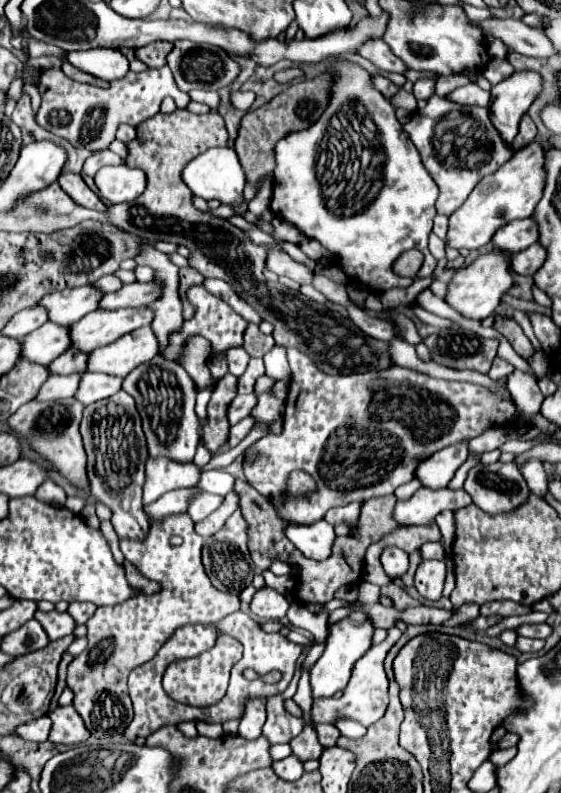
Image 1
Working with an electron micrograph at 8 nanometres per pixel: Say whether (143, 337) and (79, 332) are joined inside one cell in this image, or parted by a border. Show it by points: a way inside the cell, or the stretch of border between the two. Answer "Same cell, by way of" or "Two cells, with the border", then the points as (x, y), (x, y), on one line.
Two cells, with the border (88, 354), (99, 347), (104, 347), (120, 339), (131, 331), (139, 329), (139, 327), (150, 326)

